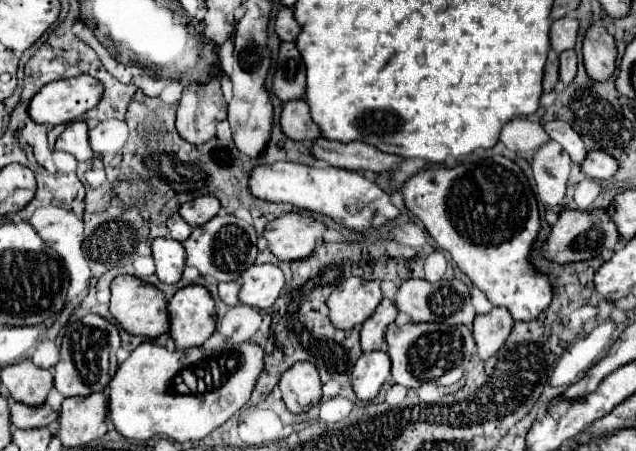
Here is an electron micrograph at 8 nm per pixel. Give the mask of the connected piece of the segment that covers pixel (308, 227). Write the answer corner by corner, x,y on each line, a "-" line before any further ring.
291,211
267,225
265,239
279,261
291,263
309,257
323,243
325,231
327,227
321,221

